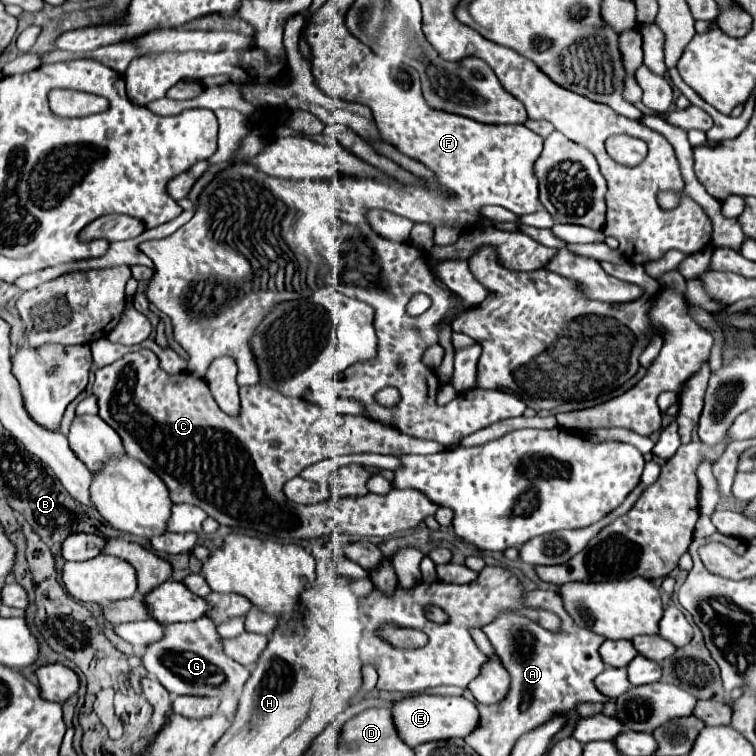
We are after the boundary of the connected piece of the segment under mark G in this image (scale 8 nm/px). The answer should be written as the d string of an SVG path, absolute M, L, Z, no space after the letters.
M197 619L191 623L171 623L165 627L165 637L145 649L145 669L175 695L199 695L199 697L223 697L235 695L249 679L249 671L223 653L221 637L215 631L211 619Z

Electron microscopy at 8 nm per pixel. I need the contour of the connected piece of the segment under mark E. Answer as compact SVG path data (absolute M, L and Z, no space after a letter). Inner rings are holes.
M439 695L403 697L395 703L391 713L393 713L393 721L395 721L399 735L411 747L417 747L429 741L451 739L451 737L463 739L463 735L469 735L469 731L473 731L473 727L477 727L479 723L475 703L467 701L465 697L439 697Z

